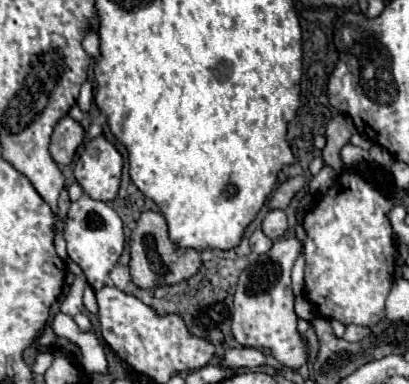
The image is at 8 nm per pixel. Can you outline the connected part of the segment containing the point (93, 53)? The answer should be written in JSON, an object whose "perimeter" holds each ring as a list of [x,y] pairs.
{"perimeter":[[[94,32],[86,34],[82,46],[84,46],[84,50],[86,50],[86,54],[88,54],[90,58],[96,60],[96,58],[100,56],[100,38],[98,38],[98,34],[94,34]]]}

